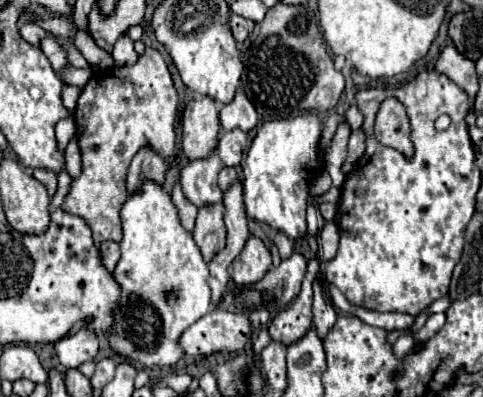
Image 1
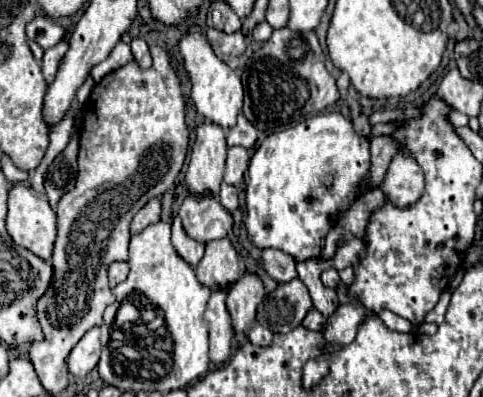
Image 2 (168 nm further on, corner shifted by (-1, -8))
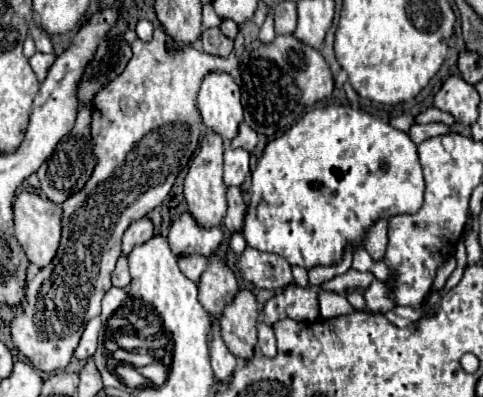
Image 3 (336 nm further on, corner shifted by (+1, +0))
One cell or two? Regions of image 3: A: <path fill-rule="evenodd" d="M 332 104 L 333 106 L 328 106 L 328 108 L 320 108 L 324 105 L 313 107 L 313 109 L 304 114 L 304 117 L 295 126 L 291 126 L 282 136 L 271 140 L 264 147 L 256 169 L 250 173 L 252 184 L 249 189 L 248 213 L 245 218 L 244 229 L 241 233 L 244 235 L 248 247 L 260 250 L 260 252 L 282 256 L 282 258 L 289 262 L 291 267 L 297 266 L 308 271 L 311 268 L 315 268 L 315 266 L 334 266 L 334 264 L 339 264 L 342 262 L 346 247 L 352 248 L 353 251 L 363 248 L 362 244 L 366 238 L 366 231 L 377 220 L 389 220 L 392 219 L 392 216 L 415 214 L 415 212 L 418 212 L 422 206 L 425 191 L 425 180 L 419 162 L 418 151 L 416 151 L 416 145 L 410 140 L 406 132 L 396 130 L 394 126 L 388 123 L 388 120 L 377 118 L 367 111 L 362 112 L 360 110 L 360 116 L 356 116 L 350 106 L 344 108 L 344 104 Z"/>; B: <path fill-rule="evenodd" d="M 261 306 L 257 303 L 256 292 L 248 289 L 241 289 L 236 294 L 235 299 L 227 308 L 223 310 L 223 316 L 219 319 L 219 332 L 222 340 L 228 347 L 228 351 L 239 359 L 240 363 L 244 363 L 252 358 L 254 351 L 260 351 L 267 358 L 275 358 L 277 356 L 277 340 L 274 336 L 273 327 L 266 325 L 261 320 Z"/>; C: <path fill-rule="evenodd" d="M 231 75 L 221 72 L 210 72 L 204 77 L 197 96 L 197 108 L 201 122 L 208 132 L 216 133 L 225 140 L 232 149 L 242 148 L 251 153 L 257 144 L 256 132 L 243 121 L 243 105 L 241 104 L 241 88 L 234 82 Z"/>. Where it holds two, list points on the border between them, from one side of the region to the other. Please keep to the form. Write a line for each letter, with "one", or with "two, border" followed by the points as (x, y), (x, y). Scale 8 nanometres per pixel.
A: one
B: two, border (260, 319), (256, 323), (256, 343), (254, 347), (256, 349)
C: two, border (243, 121), (239, 124), (238, 133), (235, 137), (227, 142)

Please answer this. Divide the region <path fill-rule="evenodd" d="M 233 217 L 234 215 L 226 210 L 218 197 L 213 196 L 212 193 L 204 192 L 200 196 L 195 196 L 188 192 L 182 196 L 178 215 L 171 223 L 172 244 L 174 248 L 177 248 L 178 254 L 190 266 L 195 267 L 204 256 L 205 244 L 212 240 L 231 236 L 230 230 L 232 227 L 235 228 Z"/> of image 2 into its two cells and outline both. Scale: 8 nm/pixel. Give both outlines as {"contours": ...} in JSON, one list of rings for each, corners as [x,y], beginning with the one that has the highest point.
{"contours":[[[[189,192],[184,194],[177,216],[182,219],[186,234],[203,245],[231,236],[230,230],[235,228],[234,215],[210,192],[200,196]]],[[[178,216],[174,217],[171,223],[171,240],[174,248],[177,248],[178,254],[195,267],[198,261],[202,259],[205,252],[205,245],[199,240],[194,240],[186,234],[186,229],[182,224],[182,219]]]]}

